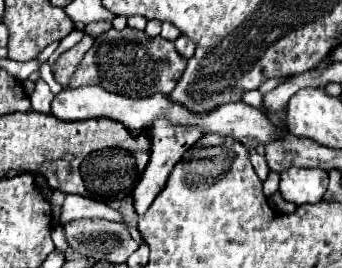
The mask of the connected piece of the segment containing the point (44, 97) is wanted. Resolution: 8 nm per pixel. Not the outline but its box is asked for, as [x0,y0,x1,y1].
[30,80,54,114]

